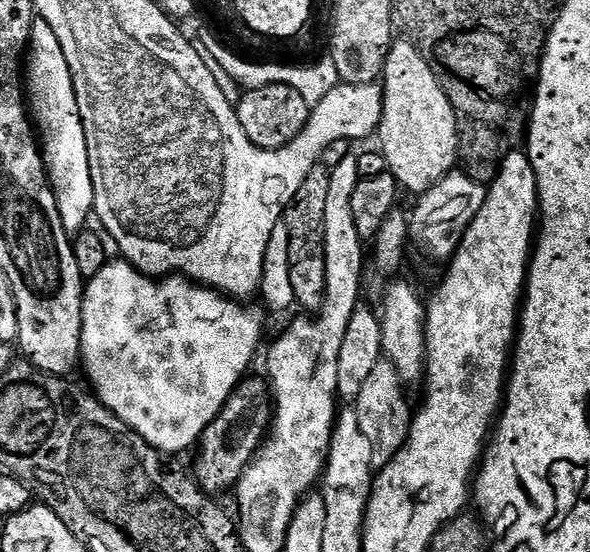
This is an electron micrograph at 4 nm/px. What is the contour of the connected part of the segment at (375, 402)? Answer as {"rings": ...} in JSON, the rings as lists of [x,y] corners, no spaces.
{"rings":[[[381,361],[371,370],[370,377],[363,384],[362,391],[354,402],[358,424],[366,439],[373,445],[373,461],[376,465],[390,462],[408,442],[408,430],[412,427],[414,411],[413,408],[408,408],[404,390],[406,387],[396,371],[396,366]]]}

